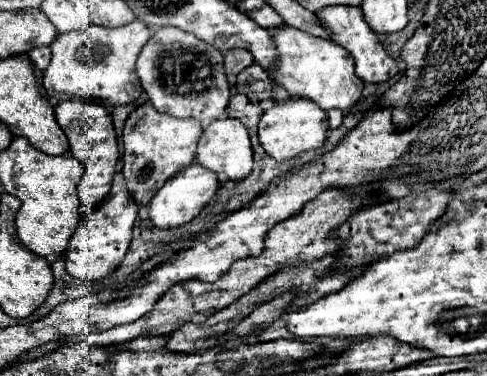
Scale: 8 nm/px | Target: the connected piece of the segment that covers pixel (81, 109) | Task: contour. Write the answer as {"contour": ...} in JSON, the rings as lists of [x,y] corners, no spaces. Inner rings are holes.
{"contour":[[[65,100],[55,108],[55,116],[69,140],[69,152],[83,164],[83,170],[85,170],[83,178],[79,182],[79,188],[77,188],[79,202],[83,206],[95,208],[107,198],[107,194],[111,190],[111,180],[115,174],[115,164],[119,160],[117,136],[113,130],[111,114],[107,112],[105,106],[95,104],[95,102]]]}

